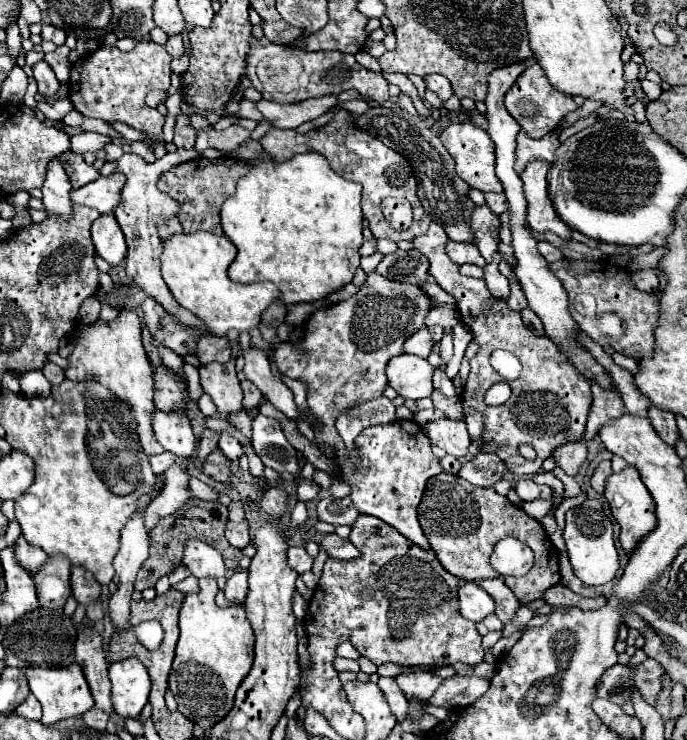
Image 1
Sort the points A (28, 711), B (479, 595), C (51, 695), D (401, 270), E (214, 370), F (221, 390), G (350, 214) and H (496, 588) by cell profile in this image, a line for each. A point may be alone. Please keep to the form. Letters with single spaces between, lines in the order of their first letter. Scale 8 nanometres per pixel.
A
B
C
D
E F
G
H

